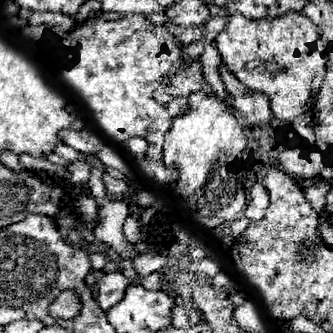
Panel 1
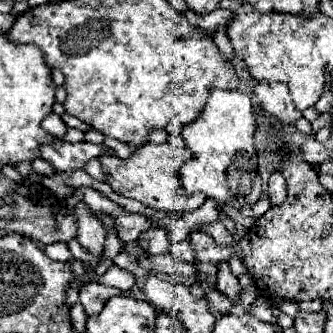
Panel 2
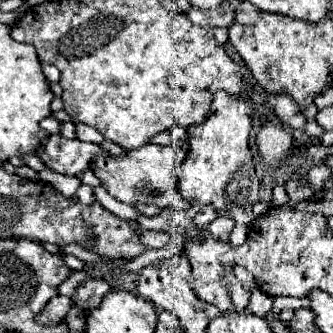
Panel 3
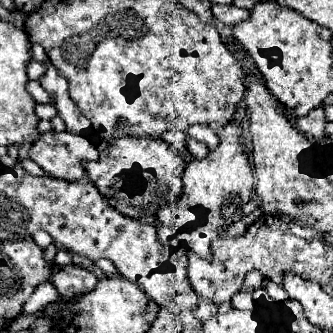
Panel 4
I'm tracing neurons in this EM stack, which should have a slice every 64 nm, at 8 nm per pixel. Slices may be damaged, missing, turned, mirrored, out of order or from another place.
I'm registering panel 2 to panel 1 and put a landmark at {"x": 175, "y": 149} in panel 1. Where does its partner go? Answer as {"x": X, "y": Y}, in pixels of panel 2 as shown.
{"x": 192, "y": 135}

